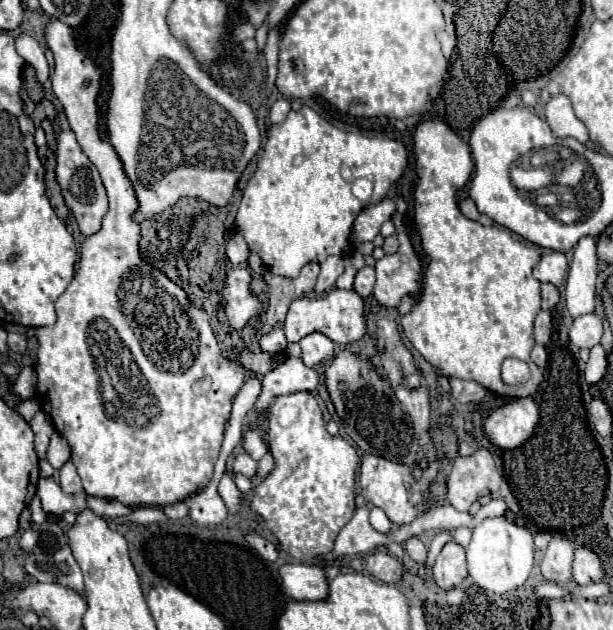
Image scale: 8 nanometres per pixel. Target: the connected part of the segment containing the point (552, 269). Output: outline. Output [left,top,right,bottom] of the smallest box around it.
[533,252,567,288]

